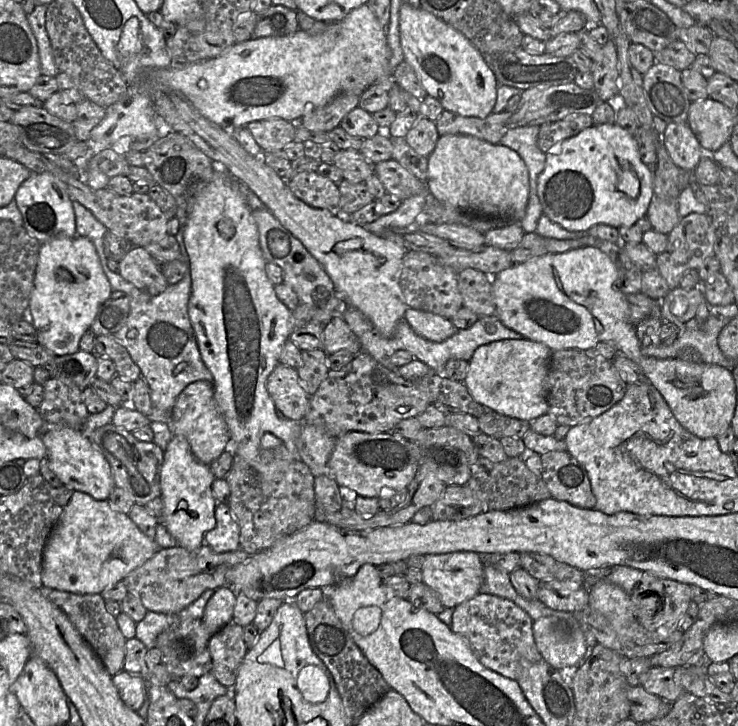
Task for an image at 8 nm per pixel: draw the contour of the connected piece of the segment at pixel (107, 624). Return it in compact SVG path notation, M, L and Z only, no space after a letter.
M44 586L39 589L44 597L67 615L111 676L123 671L127 639L121 632L116 617L106 610L105 600L101 594L76 594Z

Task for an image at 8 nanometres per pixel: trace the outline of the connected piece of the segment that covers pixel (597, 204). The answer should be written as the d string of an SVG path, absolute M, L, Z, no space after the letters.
M617 124L594 125L552 147L546 153L545 168L538 177L537 195L542 206L543 214L545 214L551 221L559 224L566 230L582 234L587 233L592 226L597 224L605 224L615 228L635 225L641 217L646 216L649 205L655 197L651 168L647 167L642 162L634 137Z

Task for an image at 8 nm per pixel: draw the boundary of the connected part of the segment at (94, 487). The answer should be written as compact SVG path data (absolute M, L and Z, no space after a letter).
M47 426L42 434L47 449L47 464L71 490L82 491L97 500L108 500L112 489L116 486L111 467L99 448L90 441L81 429L67 426Z

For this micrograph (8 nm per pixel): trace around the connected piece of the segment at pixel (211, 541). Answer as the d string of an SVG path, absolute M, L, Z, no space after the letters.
M228 504L216 505L215 519L216 525L205 534L204 544L216 553L238 550L240 530Z

